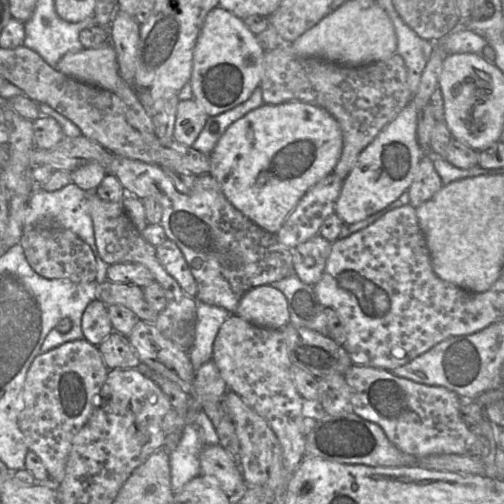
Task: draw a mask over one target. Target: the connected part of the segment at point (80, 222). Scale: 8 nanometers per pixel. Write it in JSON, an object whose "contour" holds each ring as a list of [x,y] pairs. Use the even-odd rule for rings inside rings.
{"contour":[[[69,183],[61,189],[53,192],[48,192],[36,187],[30,195],[28,205],[25,209],[24,231],[27,228],[49,228],[51,226],[60,226],[79,235],[93,251],[97,263],[95,281],[100,283],[106,280],[106,273],[109,265],[101,259],[97,251],[93,222],[88,213],[88,194],[89,192],[79,188],[74,183]]]}

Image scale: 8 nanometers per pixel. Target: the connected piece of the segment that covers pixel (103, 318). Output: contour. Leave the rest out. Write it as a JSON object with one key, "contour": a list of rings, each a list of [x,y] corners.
{"contour":[[[99,299],[91,301],[82,315],[84,339],[98,346],[114,330],[108,314],[108,306]]]}

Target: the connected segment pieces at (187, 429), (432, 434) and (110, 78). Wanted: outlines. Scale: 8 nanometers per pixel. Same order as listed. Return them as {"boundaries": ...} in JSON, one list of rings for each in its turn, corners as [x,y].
{"boundaries":[[[[186,422],[179,443],[169,454],[171,488],[175,492],[201,473],[199,453],[203,447],[196,426]]],[[[354,364],[347,369],[344,379],[350,387],[352,412],[380,426],[402,452],[417,458],[470,453],[474,437],[460,414],[462,399],[454,391],[397,377],[388,370]]],[[[109,41],[97,48],[69,51],[55,68],[66,76],[112,92],[121,78],[116,51]]]]}

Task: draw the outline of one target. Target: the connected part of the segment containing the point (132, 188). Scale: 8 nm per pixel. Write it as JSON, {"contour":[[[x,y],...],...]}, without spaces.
{"contour":[[[115,156],[107,173],[117,177],[127,194],[142,200],[153,197],[160,202],[163,214],[160,225],[166,237],[172,240],[182,251],[197,283],[198,302],[224,308],[235,314],[241,297],[250,289],[271,285],[294,274],[291,249],[278,240],[275,233],[270,233],[238,211],[225,197],[216,179],[203,174],[197,176],[191,194],[179,192],[164,170],[155,165],[126,157]]]}

